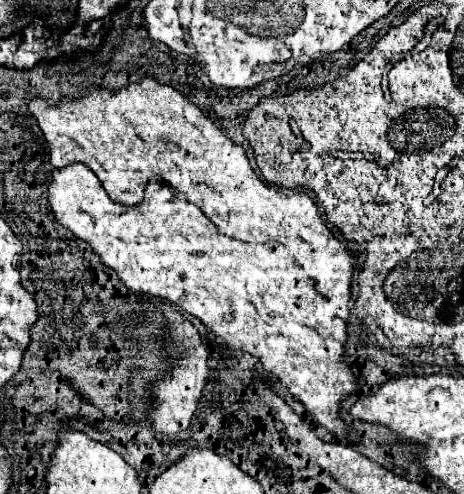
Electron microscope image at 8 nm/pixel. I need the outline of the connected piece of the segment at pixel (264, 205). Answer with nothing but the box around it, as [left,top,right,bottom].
[29,76,355,323]

